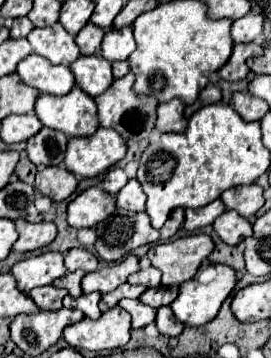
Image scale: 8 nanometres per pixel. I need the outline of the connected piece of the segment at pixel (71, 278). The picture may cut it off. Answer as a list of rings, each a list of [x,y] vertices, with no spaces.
[[[83,270],[67,272],[63,278],[57,278],[57,280],[53,282],[53,286],[55,286],[55,288],[65,288],[71,296],[79,296],[79,294],[83,294],[83,292],[81,292],[81,278],[83,278],[83,276],[85,276]]]

